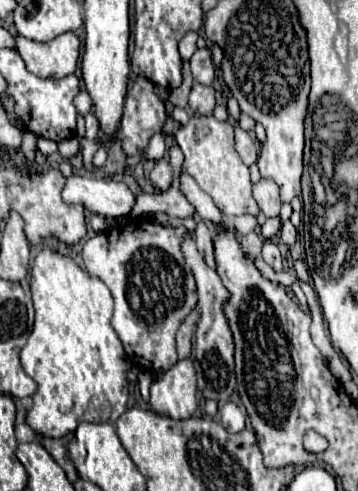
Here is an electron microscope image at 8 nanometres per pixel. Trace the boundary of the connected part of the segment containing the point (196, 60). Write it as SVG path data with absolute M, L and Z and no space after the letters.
M206 48L194 52L194 56L190 58L190 68L192 68L192 74L194 74L196 82L206 84L206 86L212 84L214 64L212 64L212 56L210 56L210 52Z

